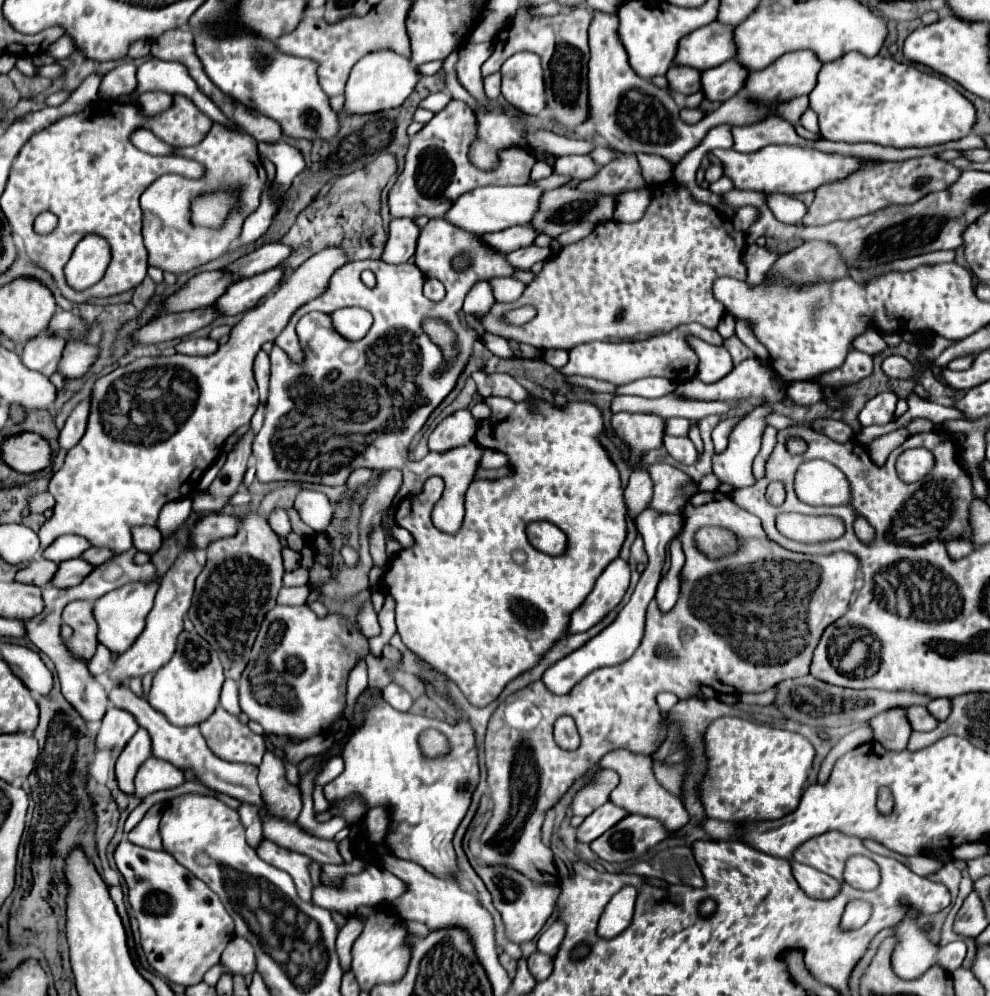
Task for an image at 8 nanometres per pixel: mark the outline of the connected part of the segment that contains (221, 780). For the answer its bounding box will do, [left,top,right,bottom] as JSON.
[107,685,261,809]

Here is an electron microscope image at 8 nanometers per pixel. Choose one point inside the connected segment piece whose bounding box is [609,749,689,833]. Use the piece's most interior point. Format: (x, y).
(638, 791)

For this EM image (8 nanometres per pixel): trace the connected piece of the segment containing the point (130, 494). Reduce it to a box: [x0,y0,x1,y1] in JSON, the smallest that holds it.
[39,249,347,553]

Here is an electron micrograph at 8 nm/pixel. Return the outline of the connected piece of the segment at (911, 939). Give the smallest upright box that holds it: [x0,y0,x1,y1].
[893,915,967,979]

